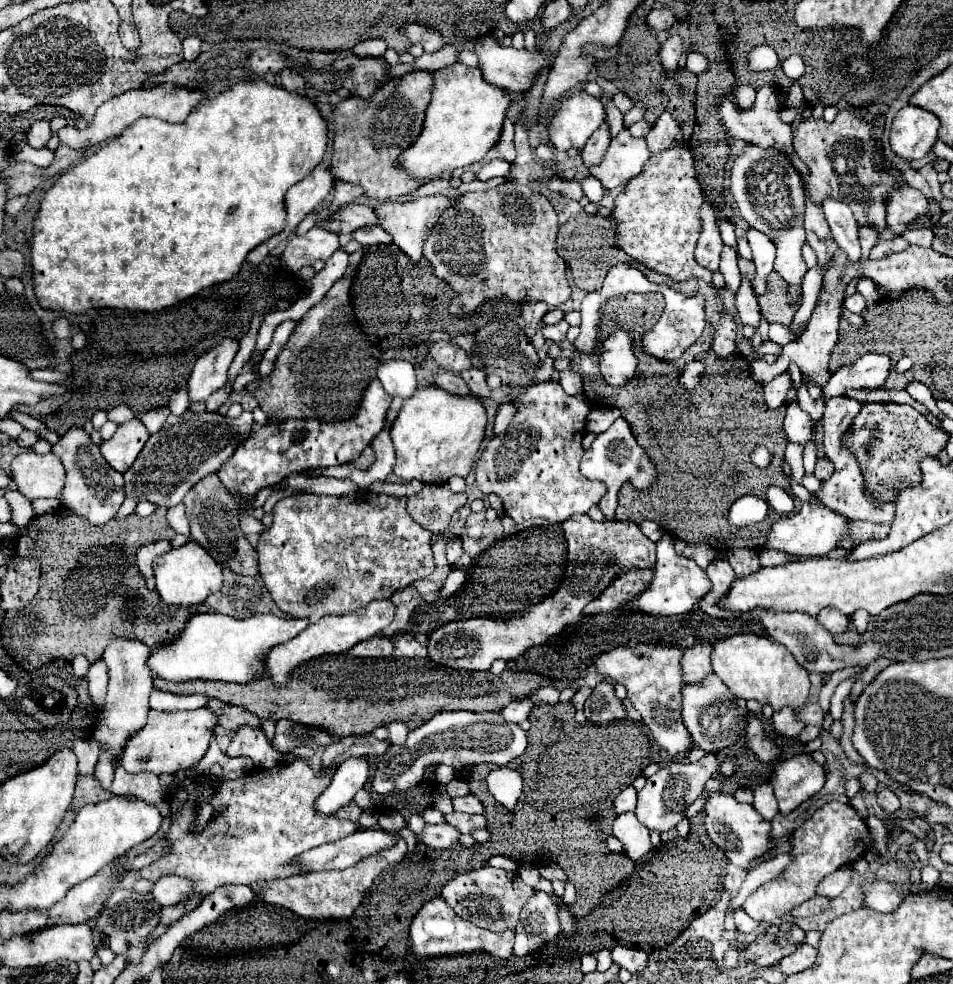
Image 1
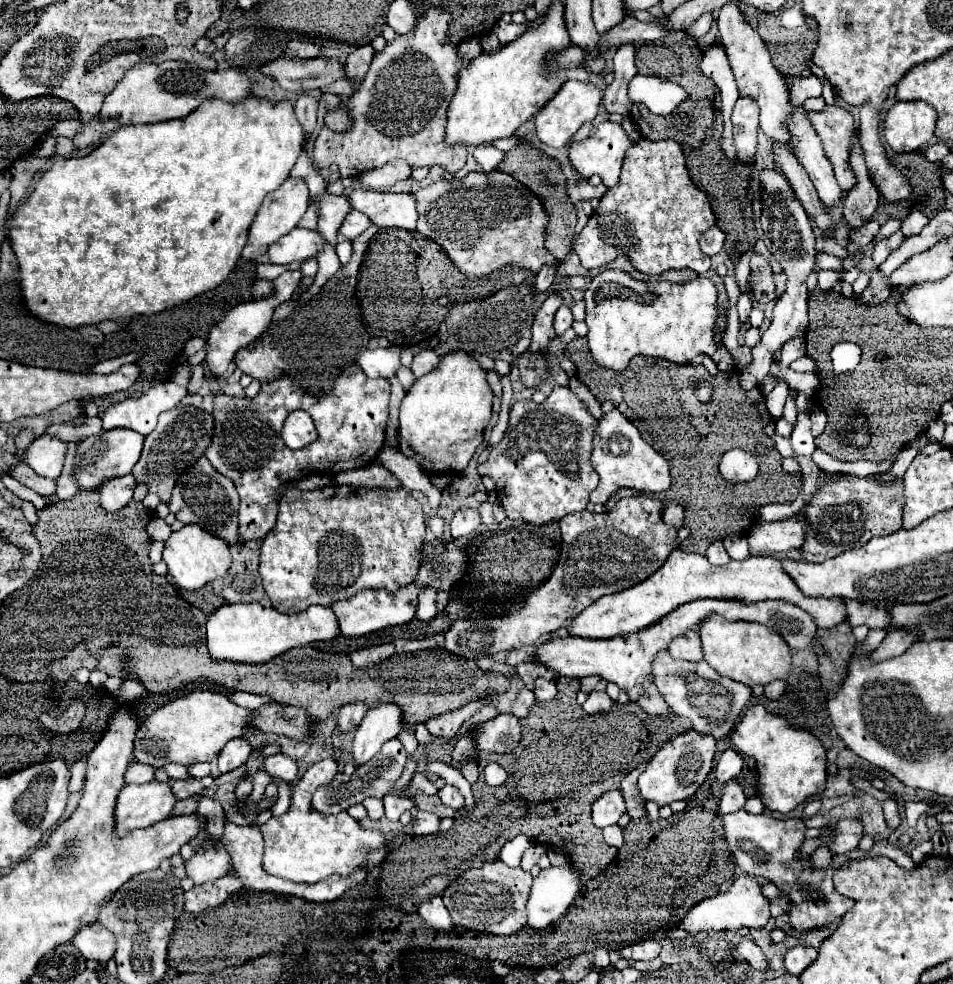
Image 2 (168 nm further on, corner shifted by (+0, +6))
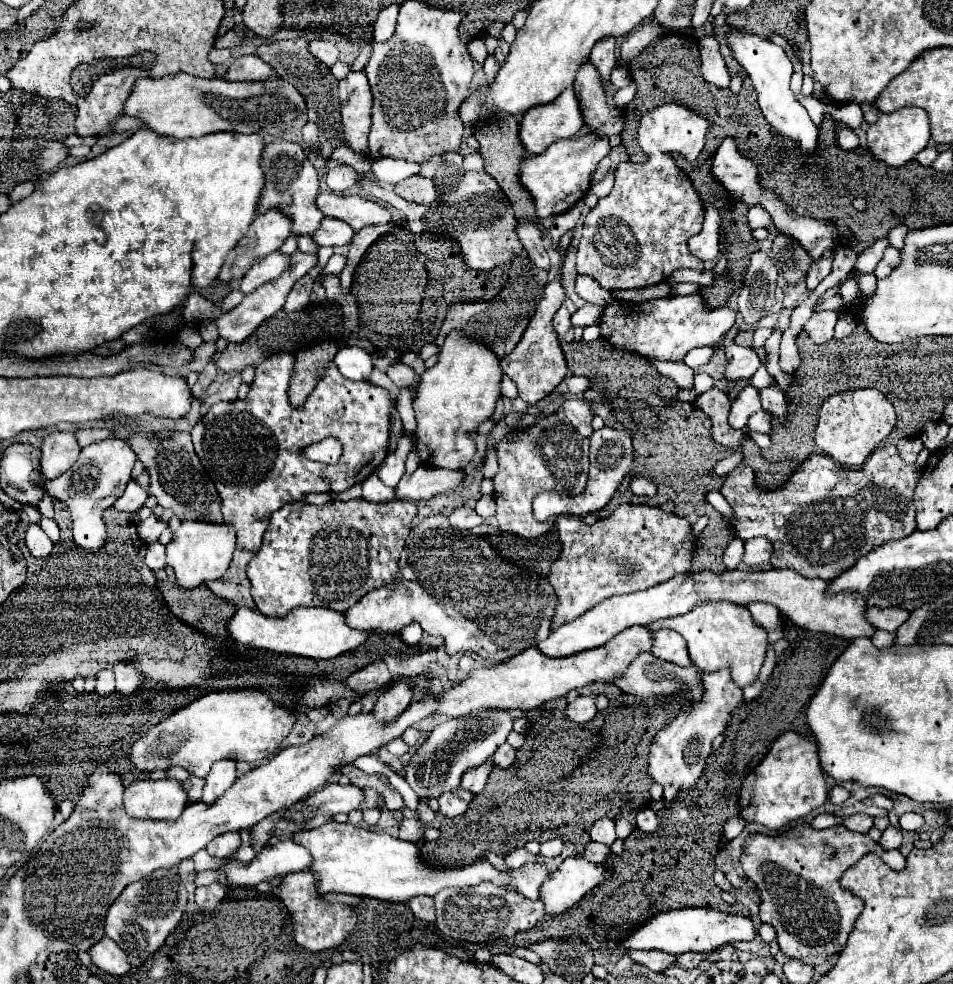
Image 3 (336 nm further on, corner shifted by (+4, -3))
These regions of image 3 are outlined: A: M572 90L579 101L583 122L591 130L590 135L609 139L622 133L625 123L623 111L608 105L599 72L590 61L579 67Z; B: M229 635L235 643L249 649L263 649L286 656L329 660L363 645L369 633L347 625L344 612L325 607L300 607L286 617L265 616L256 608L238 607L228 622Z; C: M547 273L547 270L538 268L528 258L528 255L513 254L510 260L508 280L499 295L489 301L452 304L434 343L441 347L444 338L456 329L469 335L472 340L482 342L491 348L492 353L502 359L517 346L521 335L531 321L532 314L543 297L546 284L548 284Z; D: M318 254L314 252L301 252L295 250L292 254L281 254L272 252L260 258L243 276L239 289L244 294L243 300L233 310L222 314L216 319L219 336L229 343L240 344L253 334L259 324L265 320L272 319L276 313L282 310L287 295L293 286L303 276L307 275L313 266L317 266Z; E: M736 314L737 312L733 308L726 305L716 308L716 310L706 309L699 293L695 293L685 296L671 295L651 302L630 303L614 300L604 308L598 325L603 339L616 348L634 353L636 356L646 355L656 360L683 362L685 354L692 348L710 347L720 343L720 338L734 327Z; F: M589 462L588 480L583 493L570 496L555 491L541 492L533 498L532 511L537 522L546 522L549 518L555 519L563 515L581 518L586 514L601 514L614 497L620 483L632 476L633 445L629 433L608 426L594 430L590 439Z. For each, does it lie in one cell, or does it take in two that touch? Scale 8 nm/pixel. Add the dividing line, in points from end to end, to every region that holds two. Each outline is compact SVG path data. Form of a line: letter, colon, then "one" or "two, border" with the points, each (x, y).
A: one
B: one
C: one
D: two, border (290, 255), (285, 269), (278, 277), (263, 283), (244, 295)
E: one
F: one

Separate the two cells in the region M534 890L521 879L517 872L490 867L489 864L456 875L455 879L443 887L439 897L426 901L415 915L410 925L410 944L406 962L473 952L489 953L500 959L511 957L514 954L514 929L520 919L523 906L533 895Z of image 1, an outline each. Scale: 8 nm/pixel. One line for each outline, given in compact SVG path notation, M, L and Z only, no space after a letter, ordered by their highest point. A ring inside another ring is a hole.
M484 864L478 869L456 875L455 879L443 887L440 896L461 919L468 920L486 931L504 933L516 929L520 912L534 890L521 879L517 872Z
M434 897L419 909L410 925L410 944L406 962L434 958L441 956L452 956L463 953L484 952L507 959L513 955L514 931L505 931L504 933L494 933L477 927L476 924L458 917L453 908L445 900Z

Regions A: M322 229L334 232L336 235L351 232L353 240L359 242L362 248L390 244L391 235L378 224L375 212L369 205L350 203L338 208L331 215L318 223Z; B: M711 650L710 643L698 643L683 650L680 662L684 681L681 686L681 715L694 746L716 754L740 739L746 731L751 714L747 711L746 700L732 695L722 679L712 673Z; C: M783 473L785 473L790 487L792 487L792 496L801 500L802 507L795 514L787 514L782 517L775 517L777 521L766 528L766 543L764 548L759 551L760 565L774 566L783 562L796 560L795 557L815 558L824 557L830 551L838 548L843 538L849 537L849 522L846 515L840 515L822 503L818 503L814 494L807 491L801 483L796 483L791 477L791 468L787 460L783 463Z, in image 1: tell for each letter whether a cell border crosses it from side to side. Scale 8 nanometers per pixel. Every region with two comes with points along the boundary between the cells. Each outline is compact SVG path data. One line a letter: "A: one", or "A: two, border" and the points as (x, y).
A: two, border (377, 224), (360, 226), (351, 232)
B: two, border (712, 673), (707, 674), (697, 682), (684, 682)
C: two, border (764, 548), (782, 550), (795, 556)

